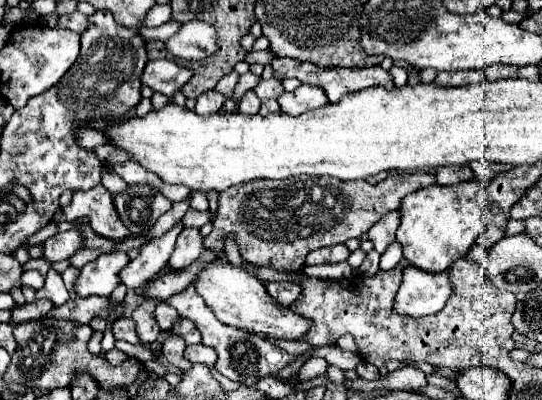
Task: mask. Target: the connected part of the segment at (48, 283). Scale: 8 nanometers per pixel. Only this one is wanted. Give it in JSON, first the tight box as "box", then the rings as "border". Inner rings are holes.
{"box":[36,269,70,306],"border":[[[53,269],[48,271],[44,286],[36,292],[36,301],[42,298],[50,299],[55,306],[61,306],[70,299],[61,274]]]}

